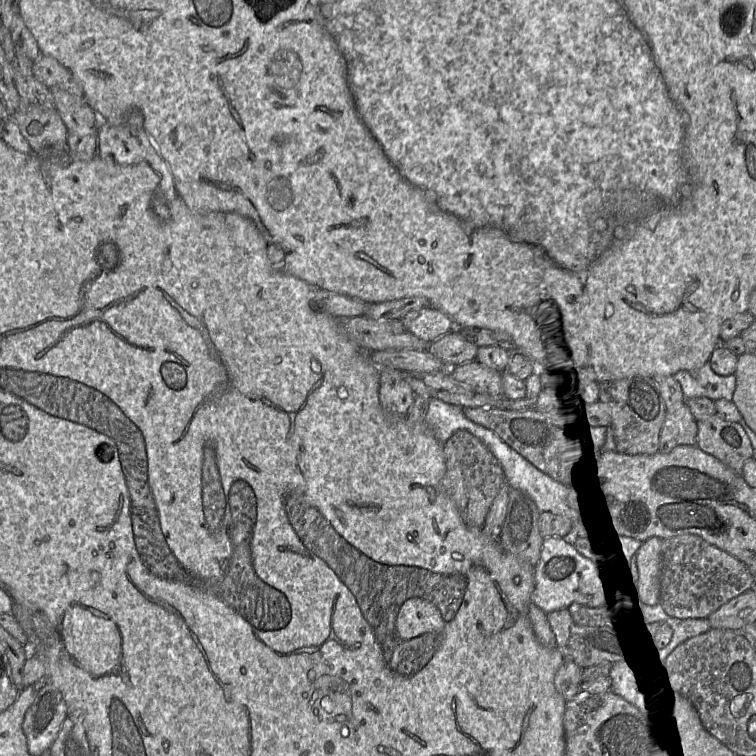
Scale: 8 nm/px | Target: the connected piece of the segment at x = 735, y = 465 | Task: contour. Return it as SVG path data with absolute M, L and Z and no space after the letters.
M714 414L697 422L697 428L697 447L736 473L742 474L745 462L754 454L752 444L742 426Z

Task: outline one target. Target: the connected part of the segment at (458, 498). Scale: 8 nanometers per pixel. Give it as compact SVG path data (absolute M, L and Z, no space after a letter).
M467 430L455 432L443 446L446 473L442 487L465 523L470 527L481 528L492 502L505 484L502 466L488 447Z

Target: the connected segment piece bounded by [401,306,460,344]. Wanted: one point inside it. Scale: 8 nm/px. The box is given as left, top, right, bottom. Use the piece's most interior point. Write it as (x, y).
(428, 324)

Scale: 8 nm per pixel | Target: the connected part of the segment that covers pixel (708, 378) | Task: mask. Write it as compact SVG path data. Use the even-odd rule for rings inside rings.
M707 362L696 372L680 370L673 375L680 384L685 401L706 397L712 401L726 399L732 401L736 389L736 376L719 376L713 372L710 362Z

